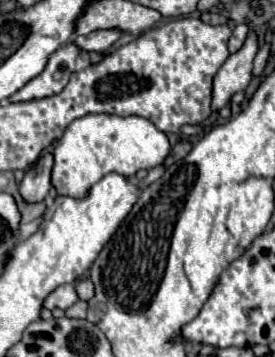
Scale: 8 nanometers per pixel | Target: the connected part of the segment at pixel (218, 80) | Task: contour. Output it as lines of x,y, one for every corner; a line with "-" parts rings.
249,32
249,38
243,44
243,48
237,54
231,54
213,78
213,98
211,98
213,110
221,110
223,106
227,106
229,98
235,92
247,88
251,80
255,54
257,54
257,38
253,32

